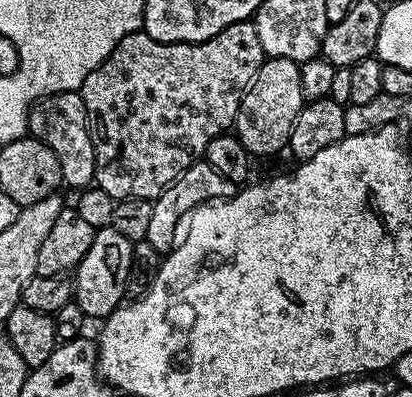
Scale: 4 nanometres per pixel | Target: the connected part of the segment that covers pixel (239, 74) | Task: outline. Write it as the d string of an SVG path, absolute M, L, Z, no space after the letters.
M251 20L229 24L204 42L159 43L144 32L125 36L106 60L85 76L81 87L95 149L94 185L116 200L159 198L167 186L203 158L209 140L234 127L243 93L264 61L261 40L257 40L257 28Z

